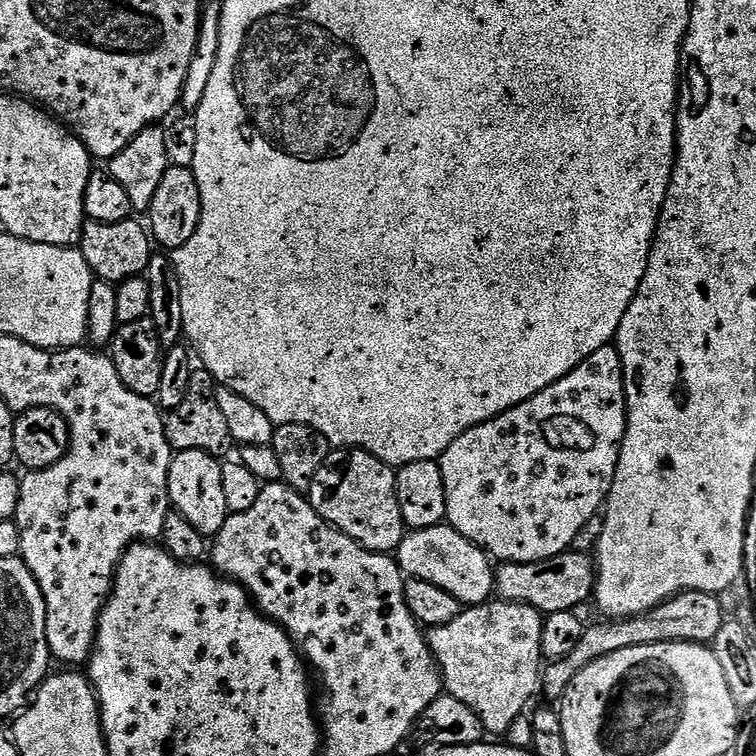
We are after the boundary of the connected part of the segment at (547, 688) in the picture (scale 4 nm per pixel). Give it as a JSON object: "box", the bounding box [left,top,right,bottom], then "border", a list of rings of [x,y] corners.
{"box":[542,592,726,701],"border":[[[680,592],[666,602],[654,606],[648,612],[637,616],[623,618],[604,618],[601,624],[589,623],[584,629],[578,646],[566,654],[566,658],[551,661],[542,672],[542,692],[559,701],[564,691],[572,685],[572,680],[583,668],[590,666],[598,658],[606,654],[614,654],[618,650],[626,650],[634,646],[650,646],[651,644],[702,644],[711,645],[722,626],[726,623],[724,608],[715,593]]]}

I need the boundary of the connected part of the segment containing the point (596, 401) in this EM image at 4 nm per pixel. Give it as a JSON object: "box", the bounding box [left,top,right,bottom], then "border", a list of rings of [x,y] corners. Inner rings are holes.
{"box":[438,346,628,564],"border":[[[615,346],[594,350],[594,354],[590,354],[590,358],[586,358],[570,374],[566,374],[546,390],[534,394],[534,398],[506,410],[501,416],[494,417],[493,420],[487,420],[466,430],[466,434],[462,434],[457,440],[450,442],[450,446],[440,455],[438,461],[442,470],[442,482],[446,486],[447,523],[451,524],[454,530],[461,532],[467,540],[484,549],[489,557],[500,562],[510,564],[538,562],[546,558],[554,558],[559,552],[569,551],[575,535],[582,532],[592,515],[599,513],[605,507],[608,492],[616,477],[620,444],[624,441],[624,431],[627,425],[628,403],[624,401],[624,371],[618,350]]]}

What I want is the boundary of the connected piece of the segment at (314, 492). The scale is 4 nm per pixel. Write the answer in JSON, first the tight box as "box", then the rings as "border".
{"box":[306,448,406,554],"border":[[[361,448],[329,451],[322,470],[318,470],[312,489],[306,495],[316,513],[326,523],[333,524],[339,532],[345,532],[350,538],[354,538],[354,542],[358,542],[363,548],[368,548],[372,552],[392,554],[404,541],[406,529],[396,497],[396,472]]]}

